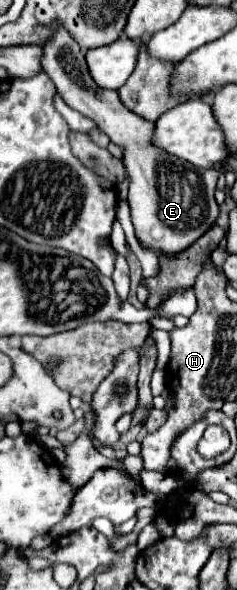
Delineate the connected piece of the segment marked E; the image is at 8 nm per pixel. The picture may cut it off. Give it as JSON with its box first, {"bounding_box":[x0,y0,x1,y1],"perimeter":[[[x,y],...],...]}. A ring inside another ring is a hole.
{"bounding_box":[42,28,220,254],"perimeter":[[[60,28],[54,38],[44,44],[42,50],[42,68],[52,78],[64,102],[82,116],[90,118],[104,134],[108,134],[114,144],[120,144],[120,148],[124,148],[122,162],[130,180],[128,204],[132,210],[136,238],[142,248],[164,254],[178,254],[188,248],[218,220],[220,208],[214,200],[218,172],[214,168],[196,168],[186,160],[164,152],[162,148],[154,148],[152,122],[128,110],[116,90],[102,90],[96,86],[88,72],[84,52],[64,28]]]}

